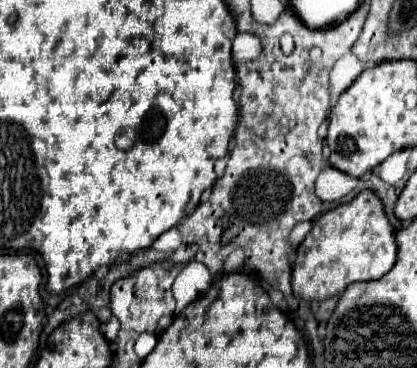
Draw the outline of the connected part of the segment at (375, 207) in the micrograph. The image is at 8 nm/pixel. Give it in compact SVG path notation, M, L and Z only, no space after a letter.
M362 190L350 202L328 210L314 220L310 234L298 246L292 288L304 300L326 300L338 296L348 284L382 278L396 262L396 230L390 224L384 202L374 190Z

